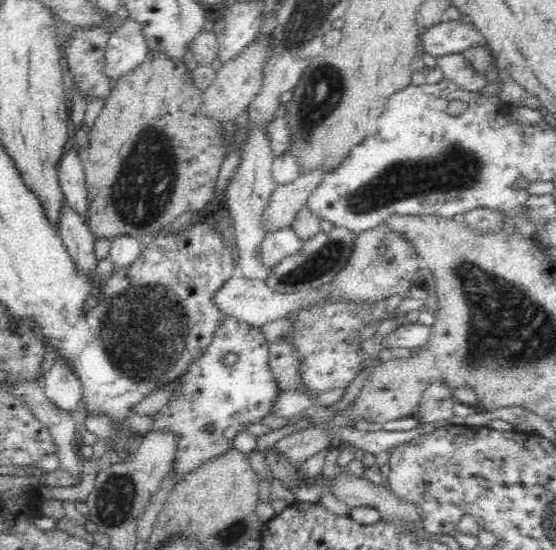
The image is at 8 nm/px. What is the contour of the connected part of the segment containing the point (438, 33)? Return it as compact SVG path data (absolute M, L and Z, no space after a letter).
M469 19L449 20L427 25L420 35L420 50L435 56L457 54L477 42L483 43L481 31Z

